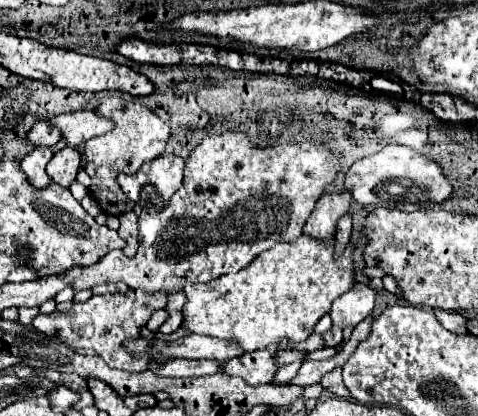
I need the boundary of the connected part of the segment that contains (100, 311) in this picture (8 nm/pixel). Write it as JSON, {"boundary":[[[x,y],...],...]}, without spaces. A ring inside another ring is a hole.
{"boundary":[[[128,288],[124,294],[116,292],[116,294],[92,296],[88,302],[74,304],[66,312],[54,310],[52,314],[38,314],[32,326],[38,332],[46,336],[54,336],[72,348],[94,348],[110,368],[138,374],[138,372],[148,370],[148,364],[152,362],[152,358],[148,354],[134,356],[132,352],[124,348],[124,342],[130,338],[140,338],[140,330],[148,324],[150,316],[156,312],[156,308],[164,308],[166,302],[168,302],[166,292],[148,294],[142,290]]]}

